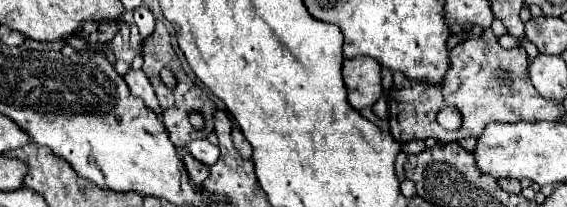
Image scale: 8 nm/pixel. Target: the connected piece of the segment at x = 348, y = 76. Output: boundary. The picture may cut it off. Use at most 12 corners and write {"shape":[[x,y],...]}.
{"shape":[[373,57],[343,61],[347,101],[355,111],[381,95],[381,65]]}

